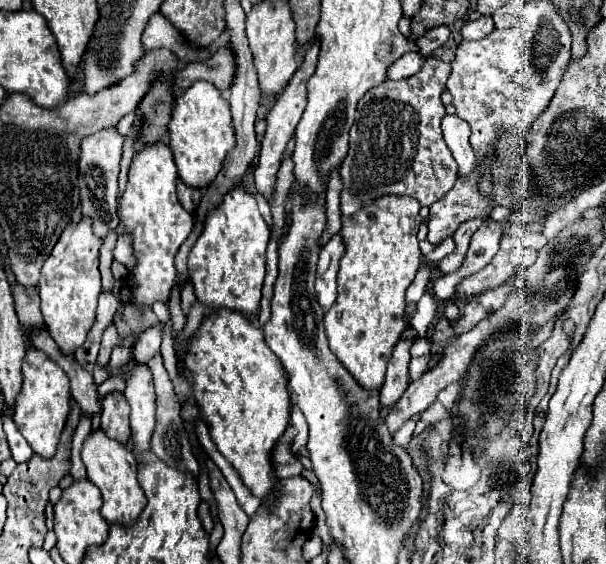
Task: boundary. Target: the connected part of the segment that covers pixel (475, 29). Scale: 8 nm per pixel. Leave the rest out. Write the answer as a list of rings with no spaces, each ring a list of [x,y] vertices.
[[[480,16],[474,22],[466,22],[460,32],[462,32],[462,38],[466,40],[480,40],[488,36],[492,30],[494,30],[494,20],[490,16]]]

